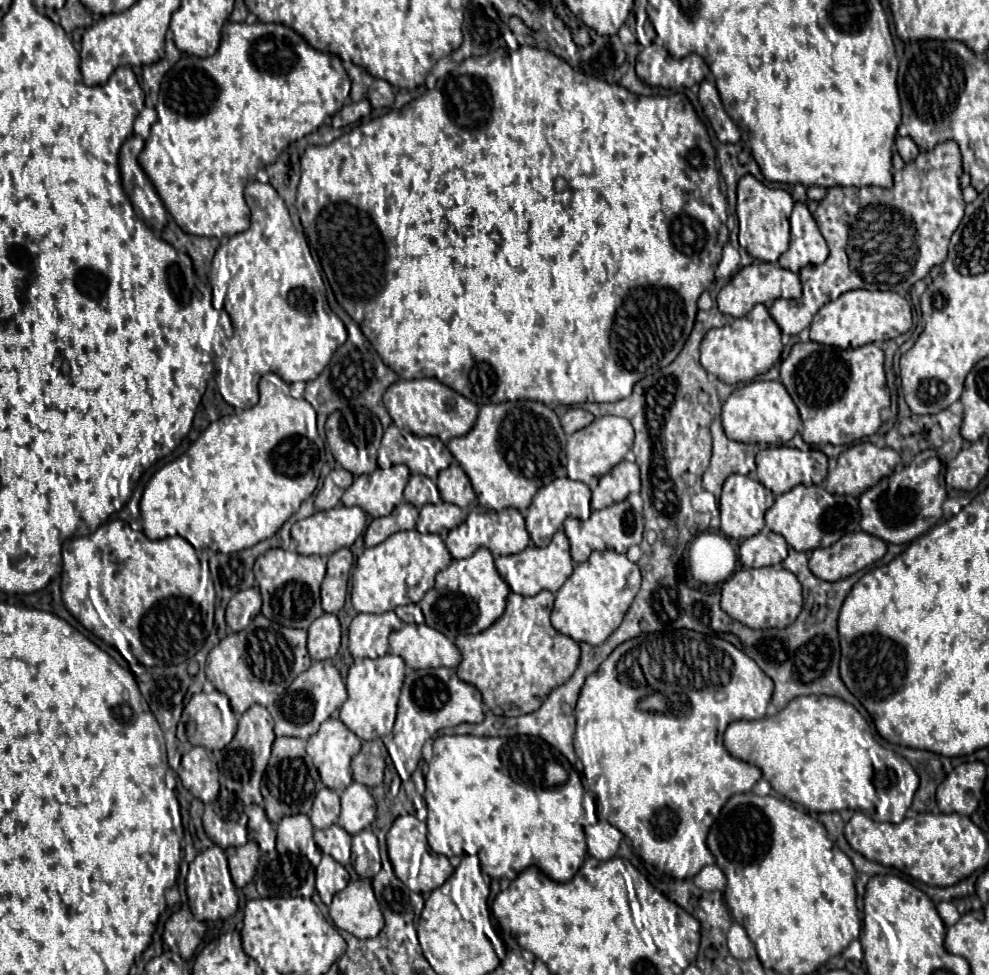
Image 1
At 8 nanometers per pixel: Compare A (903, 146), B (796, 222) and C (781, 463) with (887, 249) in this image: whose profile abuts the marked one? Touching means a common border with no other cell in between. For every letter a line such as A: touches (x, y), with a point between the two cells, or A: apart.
A: touches (914, 158)
B: touches (825, 242)
C: apart

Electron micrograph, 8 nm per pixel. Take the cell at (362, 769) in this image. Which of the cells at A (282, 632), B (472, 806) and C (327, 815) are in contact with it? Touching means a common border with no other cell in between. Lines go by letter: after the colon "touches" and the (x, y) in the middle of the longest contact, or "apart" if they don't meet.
A: apart
B: apart
C: apart

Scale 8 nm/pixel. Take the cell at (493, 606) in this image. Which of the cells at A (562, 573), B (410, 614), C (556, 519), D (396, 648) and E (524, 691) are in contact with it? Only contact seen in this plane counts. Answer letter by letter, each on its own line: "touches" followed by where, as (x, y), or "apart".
A: touches (501, 575)
B: touches (422, 612)
C: apart
D: touches (440, 632)
E: touches (486, 628)

